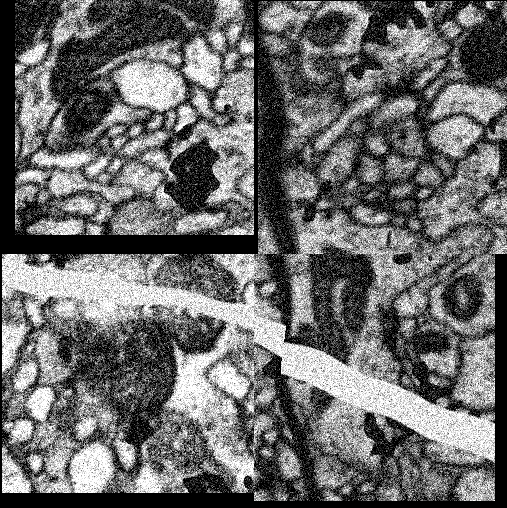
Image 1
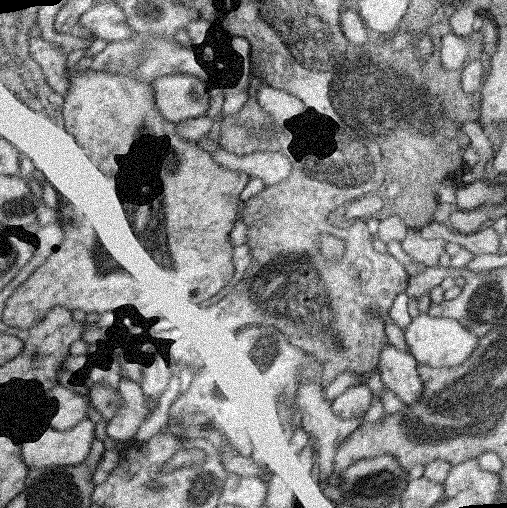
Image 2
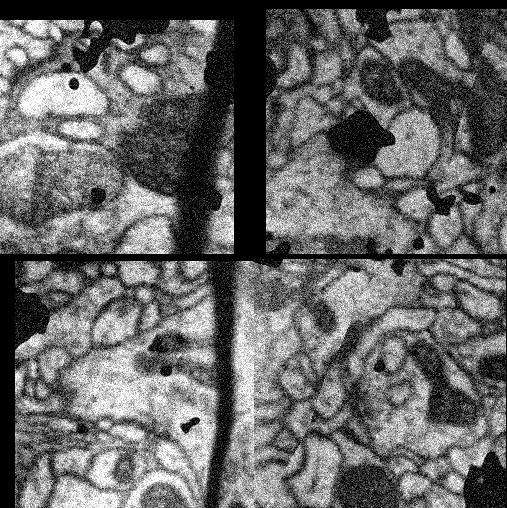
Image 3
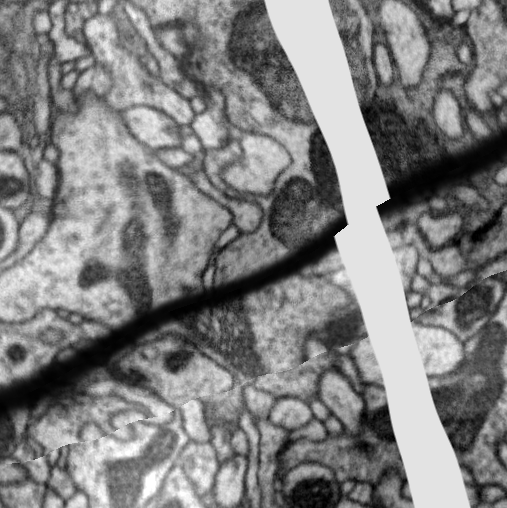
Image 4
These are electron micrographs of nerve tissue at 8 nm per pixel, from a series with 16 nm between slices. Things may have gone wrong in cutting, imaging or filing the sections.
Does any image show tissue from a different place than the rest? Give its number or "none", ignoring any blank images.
none

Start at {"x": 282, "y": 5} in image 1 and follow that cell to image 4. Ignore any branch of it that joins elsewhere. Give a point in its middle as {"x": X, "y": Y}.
{"x": 199, "y": 463}

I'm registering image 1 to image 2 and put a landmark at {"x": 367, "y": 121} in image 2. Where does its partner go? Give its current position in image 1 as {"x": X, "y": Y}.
{"x": 145, "y": 343}

